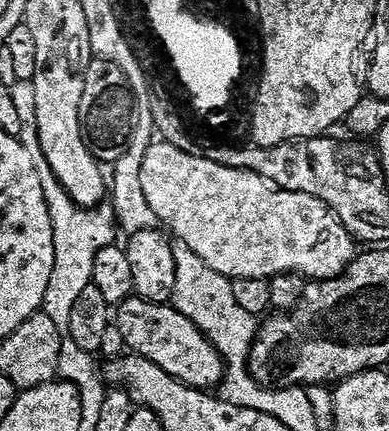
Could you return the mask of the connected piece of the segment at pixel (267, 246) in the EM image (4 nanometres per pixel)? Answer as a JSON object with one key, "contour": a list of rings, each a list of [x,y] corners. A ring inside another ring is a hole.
{"contour":[[[157,140],[154,141],[150,150],[147,152],[147,156],[143,159],[141,176],[143,193],[147,196],[147,203],[150,204],[150,208],[155,212],[158,223],[161,223],[176,241],[187,244],[187,248],[191,248],[191,252],[195,252],[195,256],[199,256],[199,260],[206,262],[209,267],[215,272],[222,274],[224,278],[230,280],[268,280],[274,278],[276,274],[300,274],[309,280],[337,278],[353,263],[354,258],[359,253],[359,246],[353,235],[347,232],[347,228],[341,223],[337,213],[326,202],[310,194],[300,194],[299,192],[291,192],[290,190],[279,188],[274,182],[267,180],[263,176],[259,176],[255,172],[247,172],[239,168],[227,168],[223,164],[215,164],[211,160],[207,160],[200,153],[188,154],[172,146],[170,142]]]}

